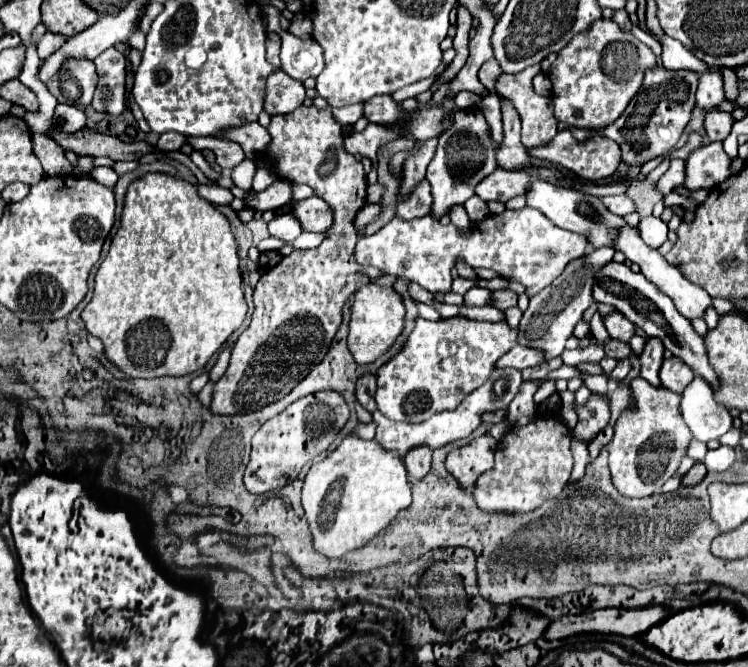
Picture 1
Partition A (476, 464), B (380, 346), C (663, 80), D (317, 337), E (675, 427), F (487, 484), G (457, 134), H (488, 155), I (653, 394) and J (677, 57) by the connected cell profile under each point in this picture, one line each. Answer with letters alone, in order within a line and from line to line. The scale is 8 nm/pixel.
A
B
C
D
E I
F
G H
J

